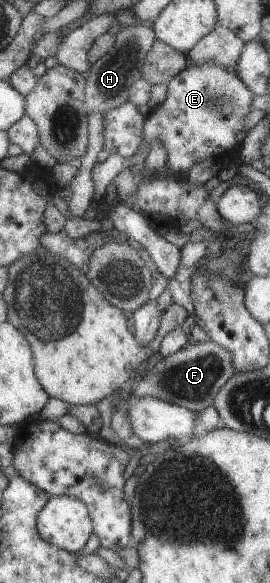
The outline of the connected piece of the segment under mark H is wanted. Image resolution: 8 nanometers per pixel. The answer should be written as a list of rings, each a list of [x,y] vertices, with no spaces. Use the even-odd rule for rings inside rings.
[[[141,23],[127,26],[115,35],[117,41],[113,44],[113,48],[105,56],[101,56],[85,74],[85,102],[83,104],[89,113],[115,110],[129,101],[131,86],[133,82],[142,78],[141,67],[145,64],[147,54],[157,39],[154,29],[147,28]]]

